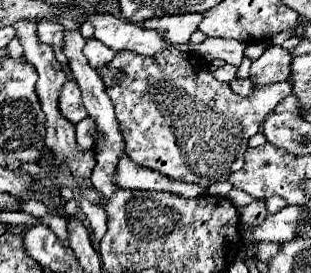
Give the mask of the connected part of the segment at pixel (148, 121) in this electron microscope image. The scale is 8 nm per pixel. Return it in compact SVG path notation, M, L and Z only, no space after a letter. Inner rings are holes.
M176 48L166 50L158 56L140 56L128 50L118 52L108 68L100 70L100 76L106 84L108 96L114 102L116 120L126 142L126 154L138 166L148 166L176 182L188 182L208 188L214 182L228 180L232 168L240 170L244 164L244 152L248 148L250 136L254 136L268 114L274 112L276 104L292 92L288 82L278 82L270 86L256 86L254 96L240 98L236 96L228 82L214 80L212 72L202 64L194 62L192 54L184 54ZM116 70L122 70L126 76L112 84Z

